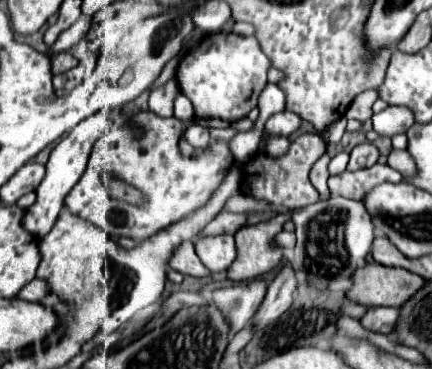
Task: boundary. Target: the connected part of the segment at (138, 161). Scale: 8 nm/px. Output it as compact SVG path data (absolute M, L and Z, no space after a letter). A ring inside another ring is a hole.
M142 111L134 115L134 121L144 129L140 141L130 135L130 127L114 125L108 133L104 133L92 147L88 167L80 181L66 195L64 205L70 213L98 225L102 231L110 231L116 237L130 237L136 243L152 237L164 227L176 223L196 211L210 199L210 191L222 183L222 175L234 163L228 145L224 141L212 141L210 153L194 159L186 159L178 151L178 137L182 131L194 121L180 121L176 117L162 119L152 111ZM104 173L112 173L126 185L138 189L144 195L144 203L130 205L126 201L118 201L106 193Z

